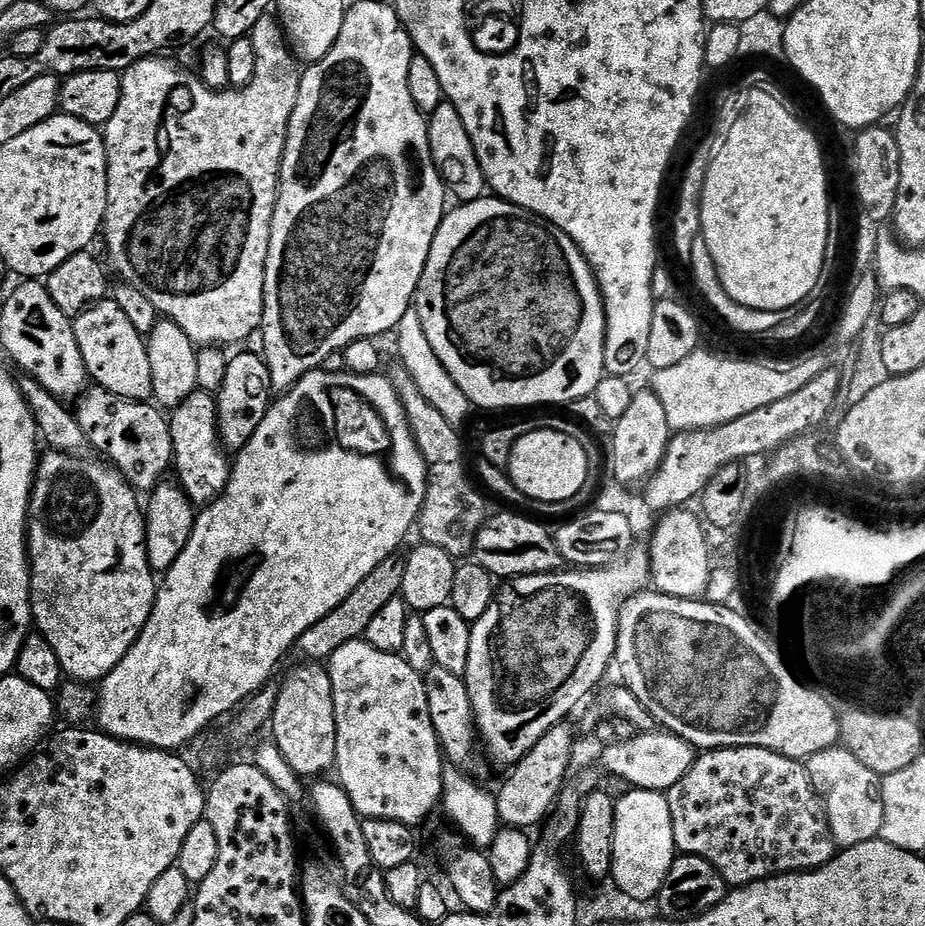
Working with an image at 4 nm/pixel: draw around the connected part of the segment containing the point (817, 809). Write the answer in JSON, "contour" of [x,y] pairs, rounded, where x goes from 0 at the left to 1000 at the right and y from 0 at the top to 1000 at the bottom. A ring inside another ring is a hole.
{"contour":[[[776,808],[761,814],[761,825],[757,825],[757,829],[746,830],[736,842],[739,843],[739,847],[752,847],[752,851],[748,851],[748,855],[739,855],[739,851],[735,851],[735,855],[722,852],[720,856],[724,879],[731,877],[731,881],[726,884],[726,891],[729,892],[729,909],[732,921],[765,929],[776,941],[783,937],[783,942],[787,942],[787,946],[791,946],[791,950],[809,950],[809,929],[817,929],[817,933],[813,933],[813,942],[834,942],[835,944],[835,937],[852,937],[856,944],[859,944],[877,942],[874,933],[879,933],[882,940],[892,937],[906,922],[906,915],[899,907],[898,896],[895,895],[895,882],[892,869],[889,867],[888,856],[874,841],[874,830],[864,821],[854,821],[827,808]],[[800,847],[826,847],[826,851],[800,851]],[[843,847],[869,847],[869,855],[861,855],[861,851],[843,851]]]}

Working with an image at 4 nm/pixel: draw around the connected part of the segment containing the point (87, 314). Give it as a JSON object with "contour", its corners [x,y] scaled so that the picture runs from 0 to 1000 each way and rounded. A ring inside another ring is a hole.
{"contour":[[[109,326],[81,342],[84,378],[89,378],[91,397],[107,418],[131,432],[159,433],[164,428],[162,387],[157,364],[136,343],[123,326]]]}

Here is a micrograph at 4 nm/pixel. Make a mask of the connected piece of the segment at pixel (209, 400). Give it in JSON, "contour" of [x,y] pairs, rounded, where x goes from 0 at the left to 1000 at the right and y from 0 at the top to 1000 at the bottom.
{"contour":[[[213,421],[205,430],[198,432],[184,449],[186,464],[186,488],[188,510],[195,513],[194,526],[199,528],[203,539],[212,546],[232,544],[251,519],[252,498],[238,473],[238,450],[236,432],[228,423]]]}

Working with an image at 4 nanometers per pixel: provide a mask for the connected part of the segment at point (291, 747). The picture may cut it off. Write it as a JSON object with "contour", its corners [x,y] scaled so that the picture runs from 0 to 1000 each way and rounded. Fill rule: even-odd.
{"contour":[[[342,715],[330,716],[330,721],[320,721],[311,731],[307,734],[307,740],[302,740],[298,749],[298,765],[294,768],[294,775],[292,779],[292,787],[294,786],[294,792],[292,792],[293,798],[298,801],[303,807],[305,815],[308,816],[309,823],[317,830],[318,834],[324,840],[331,840],[331,838],[346,838],[349,834],[358,835],[363,827],[363,776],[361,775],[361,745],[359,744],[359,738],[355,731],[354,720],[347,719]]]}

